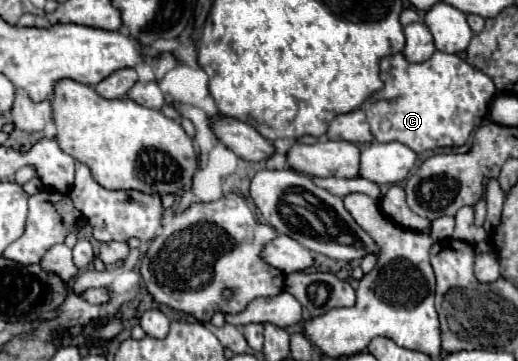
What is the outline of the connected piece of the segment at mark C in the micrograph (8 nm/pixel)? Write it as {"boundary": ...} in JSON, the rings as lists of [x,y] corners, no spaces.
{"boundary":[[[436,51],[424,63],[408,63],[402,53],[380,61],[384,87],[362,103],[370,131],[378,143],[402,141],[416,153],[442,147],[462,147],[476,125],[488,113],[488,103],[496,95],[492,79],[458,55]]]}

